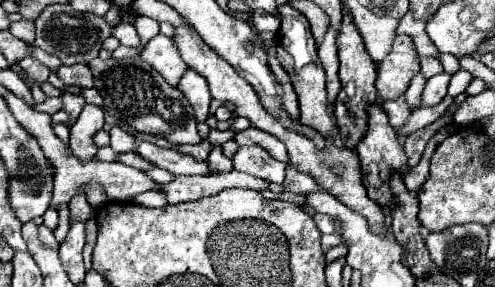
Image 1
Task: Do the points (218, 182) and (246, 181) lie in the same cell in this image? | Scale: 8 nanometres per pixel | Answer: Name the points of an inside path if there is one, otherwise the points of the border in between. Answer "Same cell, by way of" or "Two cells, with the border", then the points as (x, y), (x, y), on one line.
Same cell, by way of (232, 180)

